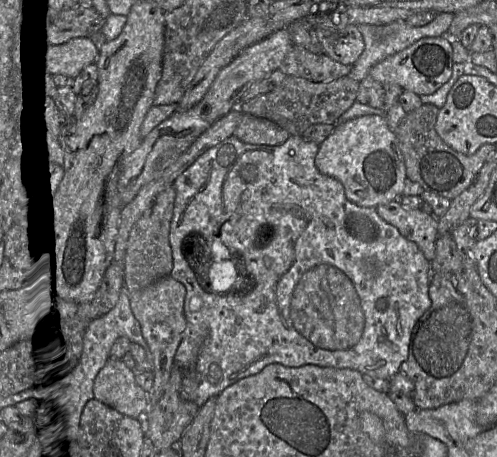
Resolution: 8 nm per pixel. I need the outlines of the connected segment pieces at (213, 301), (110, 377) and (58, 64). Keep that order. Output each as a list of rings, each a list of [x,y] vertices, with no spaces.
[[[290,135],[281,145],[268,146],[245,143],[235,136],[227,138],[222,143],[210,148],[203,153],[190,167],[188,167],[173,183],[176,191],[173,218],[171,221],[169,243],[173,256],[173,269],[170,277],[184,285],[186,289],[184,301],[184,316],[186,327],[181,342],[174,356],[174,363],[182,372],[182,386],[180,397],[184,400],[195,402],[199,407],[211,397],[217,397],[225,388],[245,377],[259,373],[265,366],[272,363],[279,363],[287,367],[299,367],[306,364],[318,365],[321,367],[349,368],[360,372],[362,375],[370,375],[375,378],[382,378],[390,382],[391,378],[400,372],[401,364],[408,357],[408,349],[411,333],[419,318],[430,308],[429,283],[431,278],[431,261],[428,261],[418,245],[403,237],[398,229],[384,221],[375,208],[362,207],[349,201],[344,192],[344,187],[337,179],[322,174],[315,165],[315,157],[319,146],[308,141],[299,135]]]
[[[107,360],[94,379],[92,399],[140,421],[148,411],[148,393],[136,384],[135,373],[121,361]]]
[[[90,37],[72,38],[46,51],[45,65],[51,77],[74,79],[82,69],[95,63],[98,49]]]

